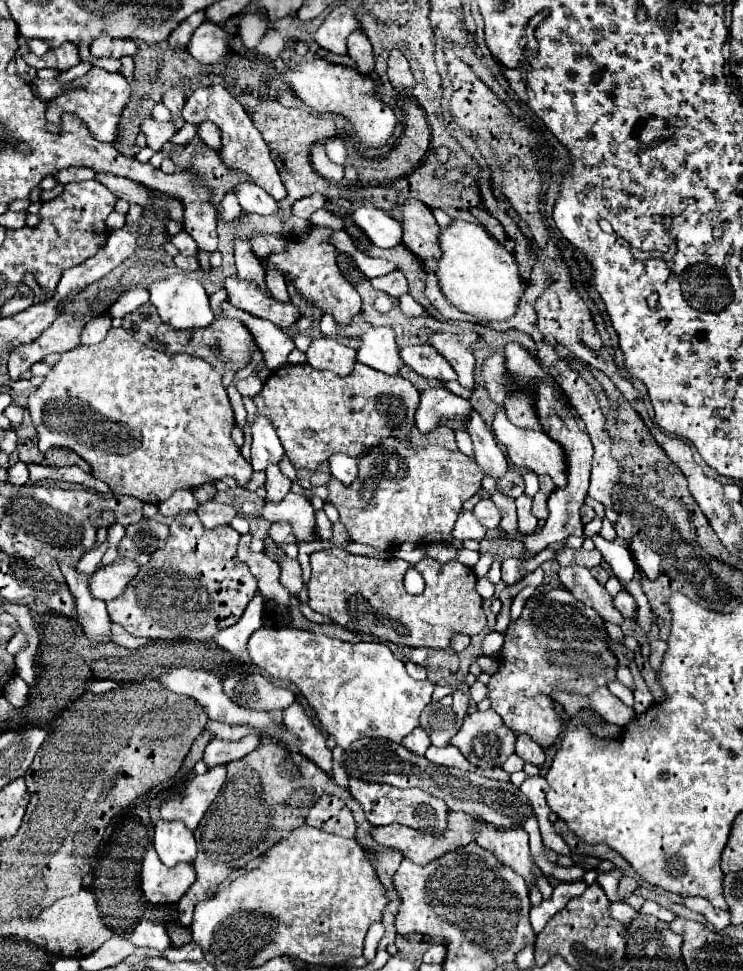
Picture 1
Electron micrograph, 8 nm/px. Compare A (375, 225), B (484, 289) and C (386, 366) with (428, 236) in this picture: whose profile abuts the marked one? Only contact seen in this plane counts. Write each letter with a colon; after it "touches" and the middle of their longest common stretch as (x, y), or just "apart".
A: touches (401, 232)
B: touches (438, 246)
C: apart

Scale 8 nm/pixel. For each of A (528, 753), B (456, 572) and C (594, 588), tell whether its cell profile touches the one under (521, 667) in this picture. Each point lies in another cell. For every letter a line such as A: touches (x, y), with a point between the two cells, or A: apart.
A: touches (531, 739)
B: apart
C: touches (582, 602)

